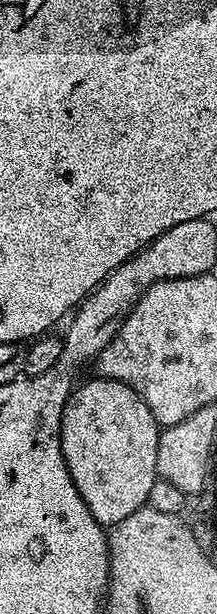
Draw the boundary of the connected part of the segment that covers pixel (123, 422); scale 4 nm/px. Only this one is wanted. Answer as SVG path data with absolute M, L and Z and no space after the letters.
M94 376L91 382L75 385L70 399L64 404L64 412L62 413L62 427L60 428L60 444L64 452L64 464L68 464L68 472L72 476L72 484L76 484L76 492L80 492L80 496L84 500L84 504L88 504L88 512L92 512L94 519L102 525L103 528L113 528L120 524L120 520L128 520L128 516L132 516L132 512L142 509L150 500L152 492L152 484L159 481L158 469L156 468L156 444L160 427L158 422L152 416L152 412L148 408L148 404L144 404L144 400L131 386L124 382L117 382L111 378Z

